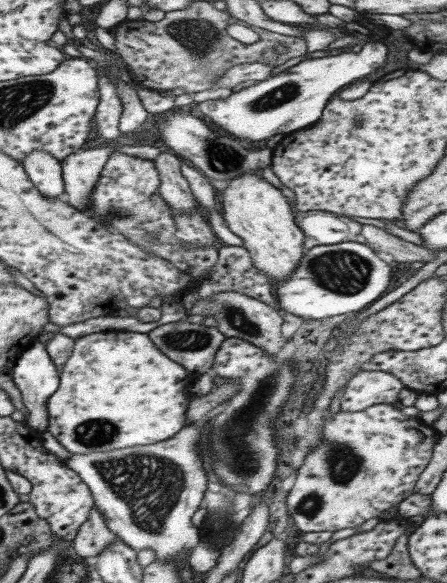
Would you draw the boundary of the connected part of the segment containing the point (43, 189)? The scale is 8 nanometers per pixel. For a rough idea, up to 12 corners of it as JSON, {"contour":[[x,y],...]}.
{"contour":[[45,151],[22,161],[29,181],[46,198],[64,197],[60,163]]}

